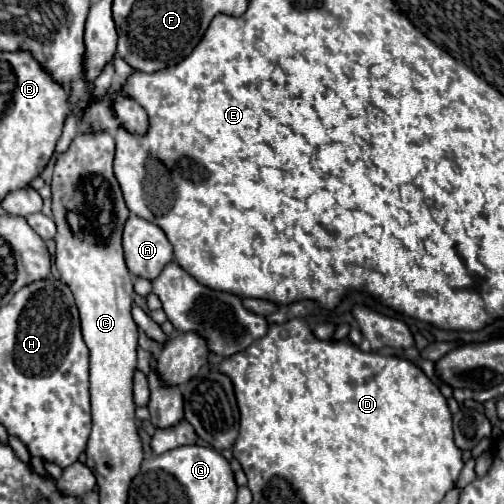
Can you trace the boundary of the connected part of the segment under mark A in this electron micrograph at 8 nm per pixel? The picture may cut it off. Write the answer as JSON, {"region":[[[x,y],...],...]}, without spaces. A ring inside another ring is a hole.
{"region":[[[135,214],[125,222],[123,250],[133,276],[143,276],[147,280],[155,280],[173,260],[173,248],[163,230]]]}

